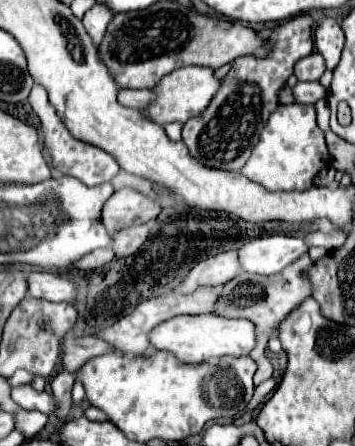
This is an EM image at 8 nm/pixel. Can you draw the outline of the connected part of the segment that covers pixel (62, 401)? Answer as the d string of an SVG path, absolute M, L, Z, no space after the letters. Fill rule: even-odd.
M63 369L51 381L53 397L55 397L55 401L59 401L59 409L55 409L55 415L59 419L65 419L69 409L71 409L71 389L73 389L73 383L75 383L75 377L71 373L63 371Z

